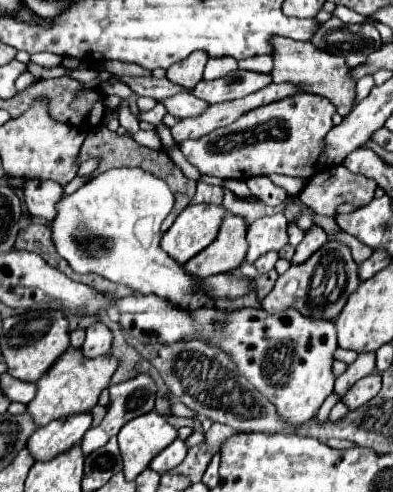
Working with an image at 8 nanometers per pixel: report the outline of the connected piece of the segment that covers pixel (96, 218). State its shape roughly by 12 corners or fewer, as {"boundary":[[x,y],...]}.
{"boundary":[[113,168],[73,194],[25,178],[31,216],[79,274],[199,308],[159,248],[161,178]]}

